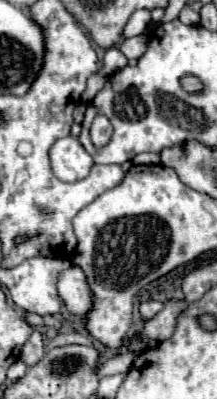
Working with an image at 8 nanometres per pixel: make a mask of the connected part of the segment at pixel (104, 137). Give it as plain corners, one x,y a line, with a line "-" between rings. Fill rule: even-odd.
98,114
92,122
92,142
96,146
104,146
106,142
110,142
110,134
112,134
112,126
110,126
110,120
102,114

